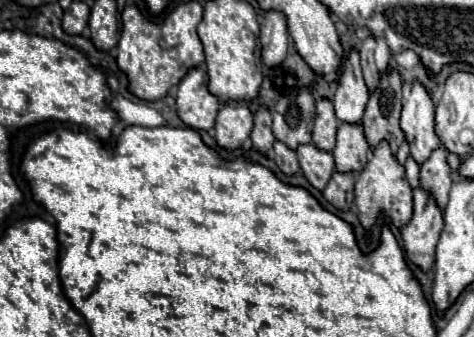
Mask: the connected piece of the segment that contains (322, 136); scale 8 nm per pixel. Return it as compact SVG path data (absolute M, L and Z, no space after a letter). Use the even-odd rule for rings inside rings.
M329 99L317 101L317 115L313 125L313 143L323 151L333 151L339 119L335 115L333 103Z

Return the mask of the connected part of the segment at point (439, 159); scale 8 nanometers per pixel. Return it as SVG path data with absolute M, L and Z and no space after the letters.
M441 145L421 165L421 187L425 187L427 191L433 193L433 197L437 199L441 209L445 209L445 205L447 205L449 189L453 185L451 169L447 165L447 155L449 155L449 151Z

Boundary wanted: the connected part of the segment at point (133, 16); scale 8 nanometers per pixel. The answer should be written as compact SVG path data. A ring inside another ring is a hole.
M197 1L179 3L159 23L147 19L137 5L127 5L121 13L123 29L117 43L117 63L129 77L129 89L139 99L163 99L173 85L177 85L191 67L205 61L203 45L197 35L197 25L203 17L203 7Z

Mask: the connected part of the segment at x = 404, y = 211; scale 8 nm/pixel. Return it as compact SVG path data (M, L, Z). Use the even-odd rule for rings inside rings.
M379 143L365 169L357 175L355 181L355 207L361 219L361 225L367 229L375 223L375 219L383 213L385 217L391 219L393 225L403 227L409 223L413 215L413 195L411 195L411 185L405 179L405 167L395 159L395 155L389 149L389 143Z

